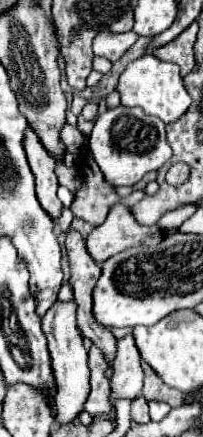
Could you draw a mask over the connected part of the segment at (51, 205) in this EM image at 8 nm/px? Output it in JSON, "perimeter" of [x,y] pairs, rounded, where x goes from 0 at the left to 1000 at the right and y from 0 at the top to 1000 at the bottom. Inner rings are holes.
{"perimeter":[[[133,291],[123,300],[123,350],[153,378],[153,391],[172,400],[172,432],[182,432],[182,455],[202,460],[202,474],[241,483],[261,501],[291,497],[300,487],[300,460],[281,455],[281,400],[271,400],[271,373],[241,364],[241,350],[202,332],[182,304]]]}

